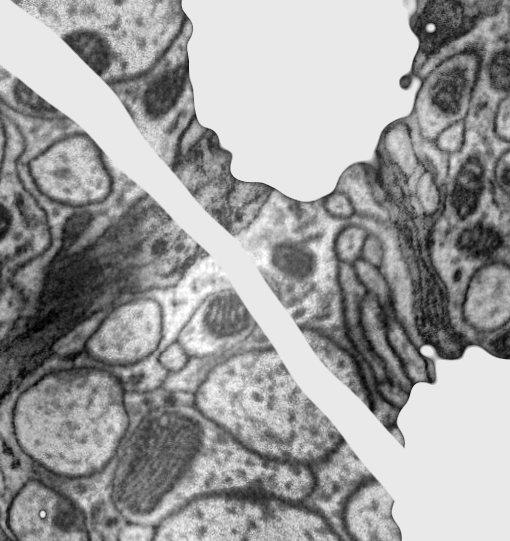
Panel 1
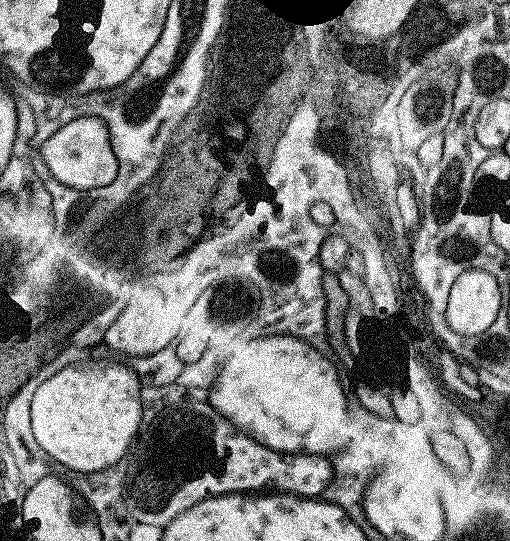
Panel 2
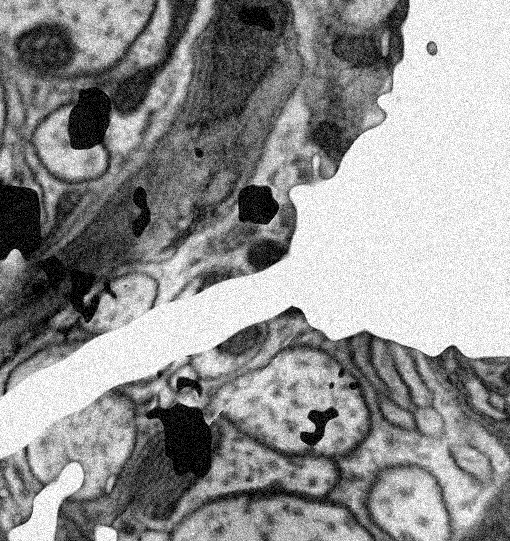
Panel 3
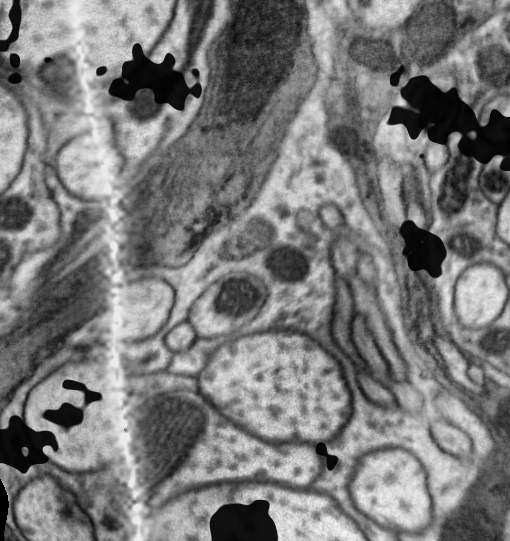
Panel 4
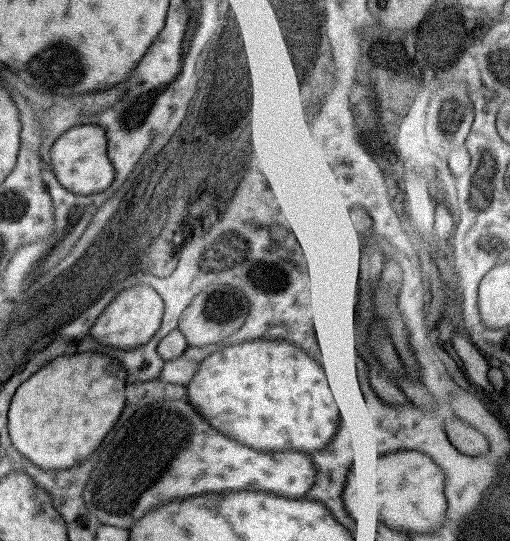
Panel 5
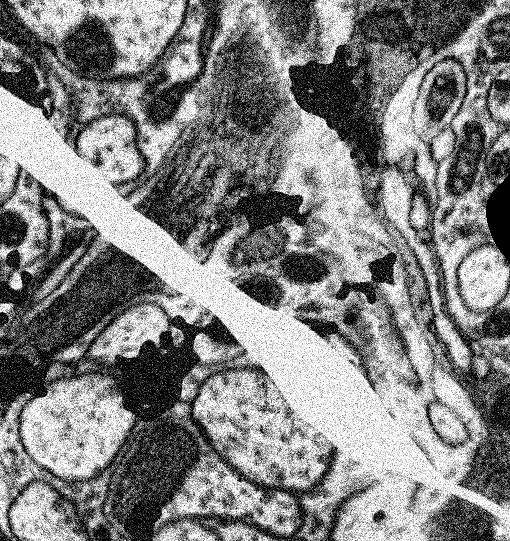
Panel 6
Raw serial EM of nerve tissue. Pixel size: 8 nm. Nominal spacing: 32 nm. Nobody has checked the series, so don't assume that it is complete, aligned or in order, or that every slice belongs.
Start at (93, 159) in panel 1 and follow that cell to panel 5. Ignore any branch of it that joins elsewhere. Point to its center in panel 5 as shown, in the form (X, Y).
(81, 163)

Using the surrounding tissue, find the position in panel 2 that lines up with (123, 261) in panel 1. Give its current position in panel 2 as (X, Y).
(128, 247)

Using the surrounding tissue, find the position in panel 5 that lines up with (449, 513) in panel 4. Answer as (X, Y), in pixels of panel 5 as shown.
(467, 516)

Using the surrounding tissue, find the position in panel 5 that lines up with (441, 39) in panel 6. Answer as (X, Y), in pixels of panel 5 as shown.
(442, 69)

